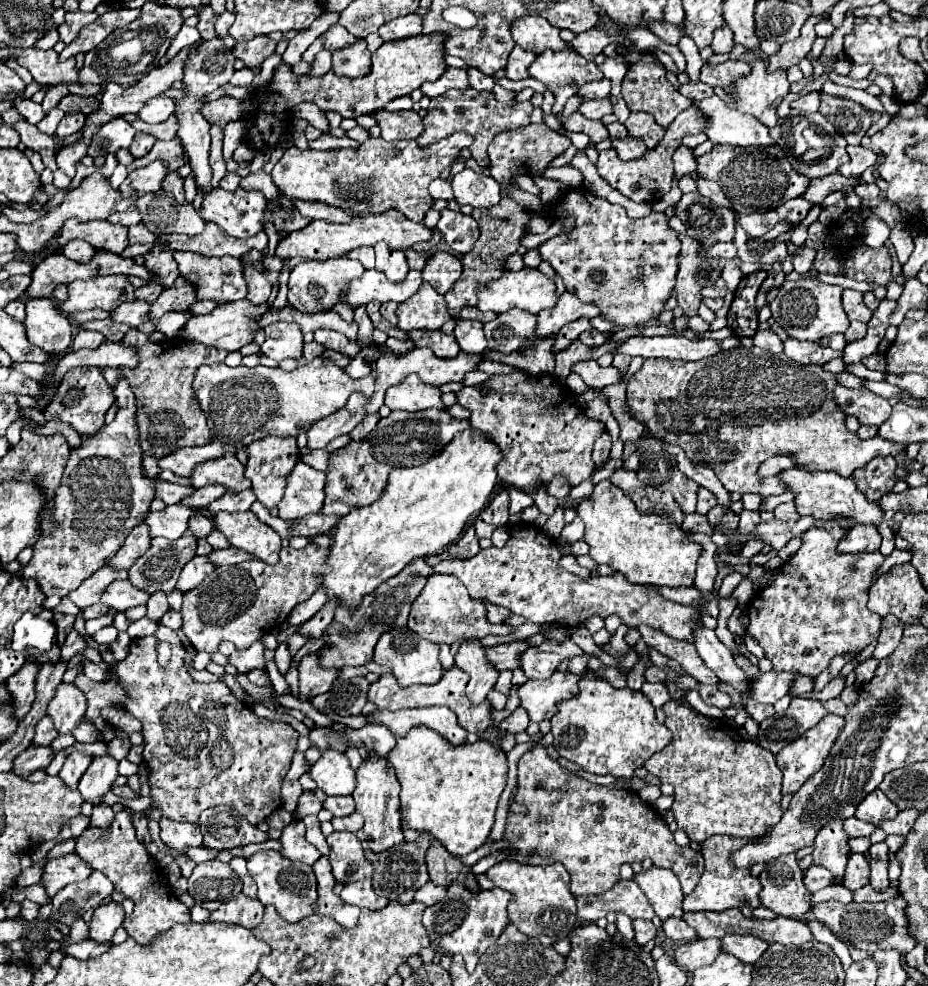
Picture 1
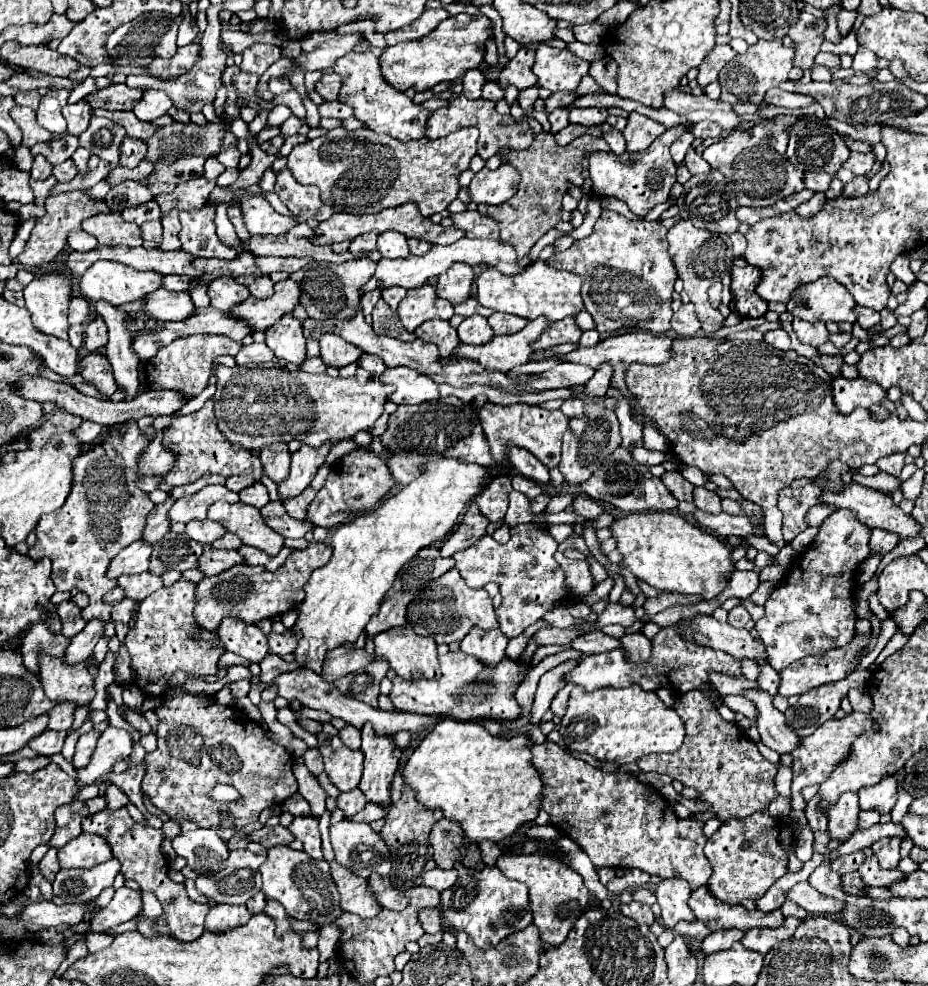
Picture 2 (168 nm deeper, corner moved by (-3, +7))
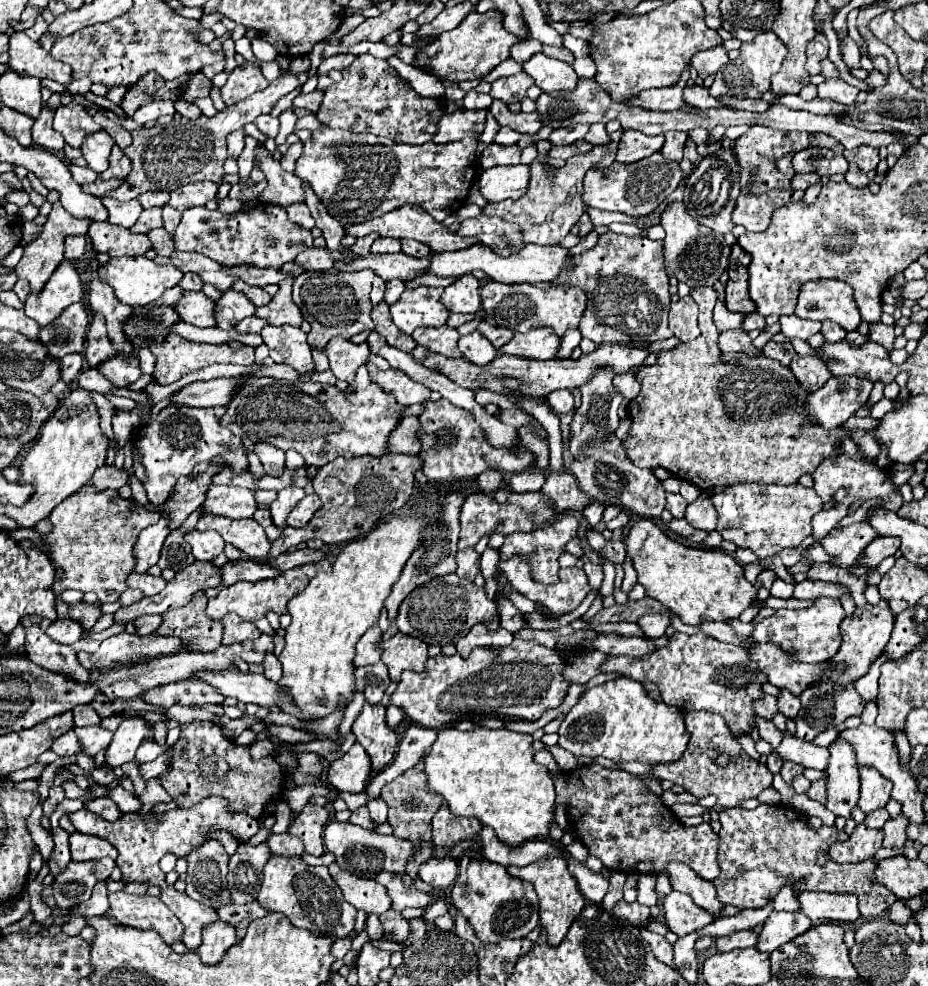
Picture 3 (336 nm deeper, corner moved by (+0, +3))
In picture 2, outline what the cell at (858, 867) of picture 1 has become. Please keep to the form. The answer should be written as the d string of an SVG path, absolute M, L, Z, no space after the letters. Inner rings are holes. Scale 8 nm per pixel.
M874 856L866 858L866 862L858 868L858 872L862 874L862 880L866 882L866 886L892 886L894 882L904 878L904 874L898 868L882 870L878 866L878 858Z

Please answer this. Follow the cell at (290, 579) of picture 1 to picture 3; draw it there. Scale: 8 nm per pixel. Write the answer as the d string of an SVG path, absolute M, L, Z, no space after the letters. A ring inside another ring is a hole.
M325 558L323 562L313 562L313 564L307 564L307 566L295 566L295 568L287 570L287 572L281 572L275 578L267 578L267 580L259 580L259 582L237 582L233 586L221 588L221 592L215 598L209 598L207 608L205 608L205 614L211 620L221 620L225 614L235 612L243 620L249 620L249 622L255 622L255 620L265 618L267 612L275 612L275 614L281 616L281 614L287 612L289 600L295 594L299 594L301 590L305 590L305 586L309 584L309 580L317 572L331 572L331 562Z

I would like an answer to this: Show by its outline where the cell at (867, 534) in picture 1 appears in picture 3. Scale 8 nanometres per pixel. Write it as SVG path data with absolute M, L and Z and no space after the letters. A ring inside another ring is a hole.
M877 536L873 542L869 542L861 556L857 558L857 566L861 568L873 568L879 566L881 560L885 560L887 556L893 556L895 550L899 548L899 538L891 538L891 536Z

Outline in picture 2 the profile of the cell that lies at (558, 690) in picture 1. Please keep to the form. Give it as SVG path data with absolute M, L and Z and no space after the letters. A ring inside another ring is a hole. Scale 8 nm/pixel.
M666 628L660 630L652 640L652 656L646 662L632 662L626 658L624 650L610 650L610 652L602 652L602 654L592 654L592 656L584 656L582 662L578 664L578 668L574 668L572 672L568 672L566 680L574 682L576 686L582 686L586 690L598 690L598 688L622 688L622 686L630 686L630 684L640 684L642 690L648 692L656 692L658 688L672 688L676 694L686 694L690 690L700 690L708 696L710 700L716 704L722 704L722 696L714 690L708 672L720 672L732 678L742 678L742 670L740 670L740 662L730 658L728 654L716 652L710 646L698 644L694 640L686 640L682 636L682 630L678 628Z

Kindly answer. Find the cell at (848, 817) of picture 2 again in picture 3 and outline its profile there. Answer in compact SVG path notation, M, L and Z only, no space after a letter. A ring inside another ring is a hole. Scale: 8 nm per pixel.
M835 740L829 746L831 758L827 766L827 804L835 816L851 818L851 810L859 800L859 770L855 752L845 740Z

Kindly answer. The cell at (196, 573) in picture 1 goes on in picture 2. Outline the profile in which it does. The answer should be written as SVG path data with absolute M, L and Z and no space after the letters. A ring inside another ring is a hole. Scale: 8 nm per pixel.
M206 550L202 554L202 562L198 564L198 570L202 570L206 576L216 576L238 564L246 564L246 560L234 550L228 550L228 552L226 550Z

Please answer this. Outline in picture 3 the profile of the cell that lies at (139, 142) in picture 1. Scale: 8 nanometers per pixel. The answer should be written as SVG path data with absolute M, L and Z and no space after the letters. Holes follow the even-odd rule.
M113 146L109 162L111 162L109 168L101 174L101 178L105 178L105 180L109 180L109 178L127 178L127 174L131 172L131 160L127 158L127 154L123 154L123 150L119 146Z

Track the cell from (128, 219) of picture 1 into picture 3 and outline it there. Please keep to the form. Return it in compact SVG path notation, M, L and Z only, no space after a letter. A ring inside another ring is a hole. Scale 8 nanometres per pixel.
M155 206L155 208L147 208L141 212L139 220L135 222L135 226L131 226L129 230L135 232L135 234L147 234L149 230L153 228L159 228L161 226L161 208Z

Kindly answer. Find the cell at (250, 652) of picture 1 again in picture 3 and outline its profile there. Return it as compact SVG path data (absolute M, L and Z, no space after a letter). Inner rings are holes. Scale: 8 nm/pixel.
M227 614L223 620L223 646L231 646L235 642L245 642L245 640L255 640L261 636L259 628L253 622L243 622L237 614Z

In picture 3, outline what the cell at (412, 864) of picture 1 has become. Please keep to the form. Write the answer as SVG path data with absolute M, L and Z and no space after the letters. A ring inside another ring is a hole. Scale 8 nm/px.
M419 762L417 766L413 766L407 772L403 772L401 776L397 776L393 782L385 784L381 790L381 798L389 806L389 824L393 828L393 836L409 840L411 844L419 846L419 852L415 854L415 858L411 858L411 862L407 862L407 868L403 874L403 882L409 888L415 884L415 878L419 876L419 866L423 866L423 862L431 860L431 856L433 856L433 850L429 846L429 842L431 842L431 818L441 808L443 798L439 794L433 794L427 790L423 762Z

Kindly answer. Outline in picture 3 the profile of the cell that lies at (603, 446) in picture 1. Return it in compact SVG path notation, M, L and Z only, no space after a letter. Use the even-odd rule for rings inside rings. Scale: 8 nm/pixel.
M555 390L555 392L547 394L547 400L557 414L569 414L575 408L571 390Z

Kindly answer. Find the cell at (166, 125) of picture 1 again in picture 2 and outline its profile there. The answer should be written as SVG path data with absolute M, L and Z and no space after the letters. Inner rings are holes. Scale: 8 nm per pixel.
M94 110L94 116L106 116L106 118L112 118L114 122L120 122L126 130L126 134L130 138L138 138L138 140L146 140L150 138L150 134L154 132L156 126L152 126L150 122L140 122L132 112L110 112L110 110Z

